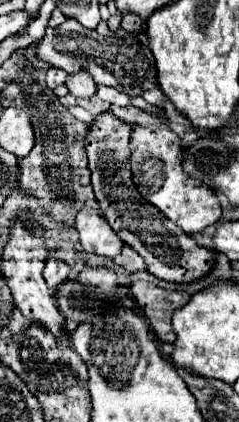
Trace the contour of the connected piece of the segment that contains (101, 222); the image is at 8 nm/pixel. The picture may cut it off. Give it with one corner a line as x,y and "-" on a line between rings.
84,205
84,209
78,213
76,231
80,233
80,243
86,253
114,259
122,251
124,241
116,235
108,221
88,205

